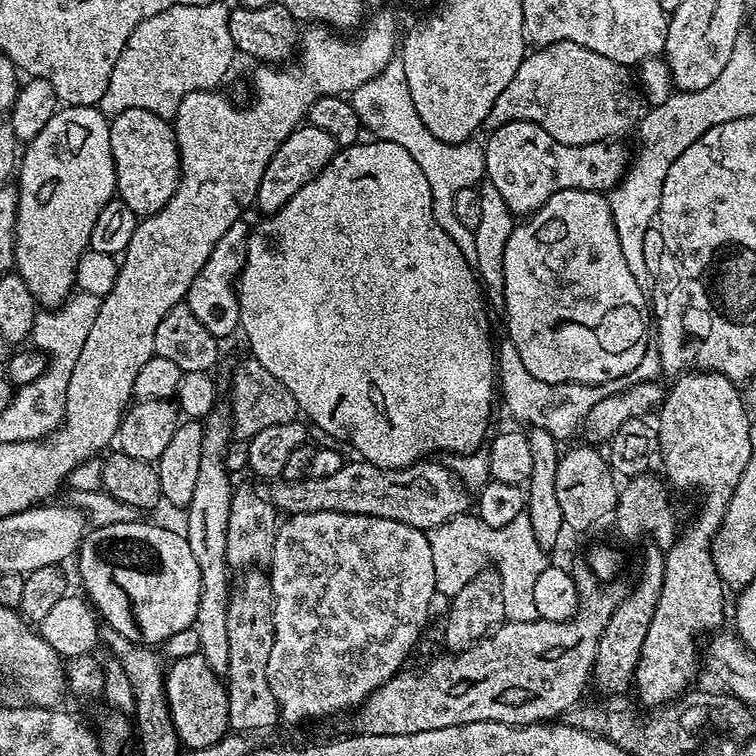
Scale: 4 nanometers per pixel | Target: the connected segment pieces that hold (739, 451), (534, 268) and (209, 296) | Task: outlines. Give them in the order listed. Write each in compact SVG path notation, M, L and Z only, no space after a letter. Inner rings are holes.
M693 370L675 377L671 383L672 389L670 387L667 389L664 402L658 409L660 456L662 464L664 460L664 472L668 475L667 483L673 489L676 487L685 488L688 492L705 492L708 495L708 501L704 504L704 513L701 514L700 521L685 536L684 533L679 535L674 546L664 557L662 594L654 610L650 630L646 630L646 638L642 642L642 654L638 658L634 677L634 692L640 695L639 703L648 704L647 706L671 704L673 700L681 699L693 687L692 679L695 678L696 671L702 668L702 652L701 649L700 652L696 649L696 639L699 636L707 637L715 633L723 625L720 623L724 620L726 585L720 579L718 570L714 566L712 539L716 537L716 532L724 523L724 515L730 498L754 450L752 428L748 425L747 414L749 413L746 411L746 401L737 381L717 372Z
M562 190L554 194L537 212L523 222L517 223L510 234L505 248L505 304L502 307L504 320L508 323L506 335L514 342L522 364L538 382L551 384L599 384L608 386L611 380L620 380L623 376L631 377L635 373L638 362L642 362L642 354L650 347L650 300L634 282L634 274L630 274L630 266L626 266L626 257L622 255L622 242L618 238L618 230L614 224L614 214L608 205L608 197L603 192L590 190Z
M240 221L222 234L210 258L206 260L206 265L190 284L190 290L184 299L188 309L198 318L202 326L219 340L226 340L226 337L236 334L240 327L241 308L236 296L236 283L248 257L250 230L245 226L246 224Z

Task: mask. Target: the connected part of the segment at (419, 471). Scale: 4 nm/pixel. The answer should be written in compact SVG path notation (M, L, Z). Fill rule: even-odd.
M359 458L349 459L342 466L342 470L338 470L338 474L332 474L330 478L318 478L317 476L309 475L303 480L286 480L281 479L279 482L271 485L272 492L270 491L270 499L274 507L276 507L277 513L287 514L288 516L297 516L305 512L306 514L314 514L315 512L344 512L347 516L377 516L378 518L386 518L387 520L393 520L394 522L402 522L406 526L414 526L415 528L423 528L425 530L431 530L442 526L442 522L452 520L455 516L465 515L470 508L470 500L468 504L468 495L470 495L469 489L465 487L461 479L451 469L445 467L443 463L428 464L429 462L421 462L418 464L411 464L409 468L379 468L373 464L369 464L366 460Z

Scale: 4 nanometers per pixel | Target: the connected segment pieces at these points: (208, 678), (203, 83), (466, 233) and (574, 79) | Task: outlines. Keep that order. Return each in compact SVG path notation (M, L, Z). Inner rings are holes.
M199 654L180 656L173 664L169 663L164 673L164 693L168 699L168 709L170 718L174 722L174 730L185 749L214 746L214 742L229 735L228 690L225 681L217 676L214 670L210 670L204 656Z
M210 2L206 6L174 6L170 10L162 10L162 14L154 14L154 18L140 22L134 28L134 34L130 34L118 62L114 64L110 86L106 86L106 94L102 94L98 105L100 111L111 118L137 108L172 118L188 94L219 89L224 75L232 68L232 59L237 59L238 56L234 38L230 36L229 11L229 5L216 2Z
M422 118L390 120L390 142L402 146L402 150L408 151L410 158L414 158L414 162L418 162L422 174L426 174L426 182L430 182L430 198L438 226L442 226L442 230L446 230L446 234L450 234L454 246L458 246L458 250L462 250L462 258L466 258L466 262L475 266L478 262L475 234L473 229L462 226L462 222L458 222L458 214L454 214L454 198L458 198L458 190L475 188L485 179L484 144L480 142L476 144L475 139L466 140L462 144L442 142L438 138L434 138L434 134L430 134L430 130L424 125Z
M558 42L546 44L529 51L523 62L514 73L514 78L498 94L494 106L490 106L486 124L489 129L502 126L506 122L521 120L534 122L546 130L558 142L566 142L570 146L593 144L599 140L611 141L620 138L623 132L628 132L639 125L646 113L646 101L642 95L641 85L637 77L630 73L629 65L619 64L610 58L602 58L602 54L594 54L594 50L586 50L574 42Z

